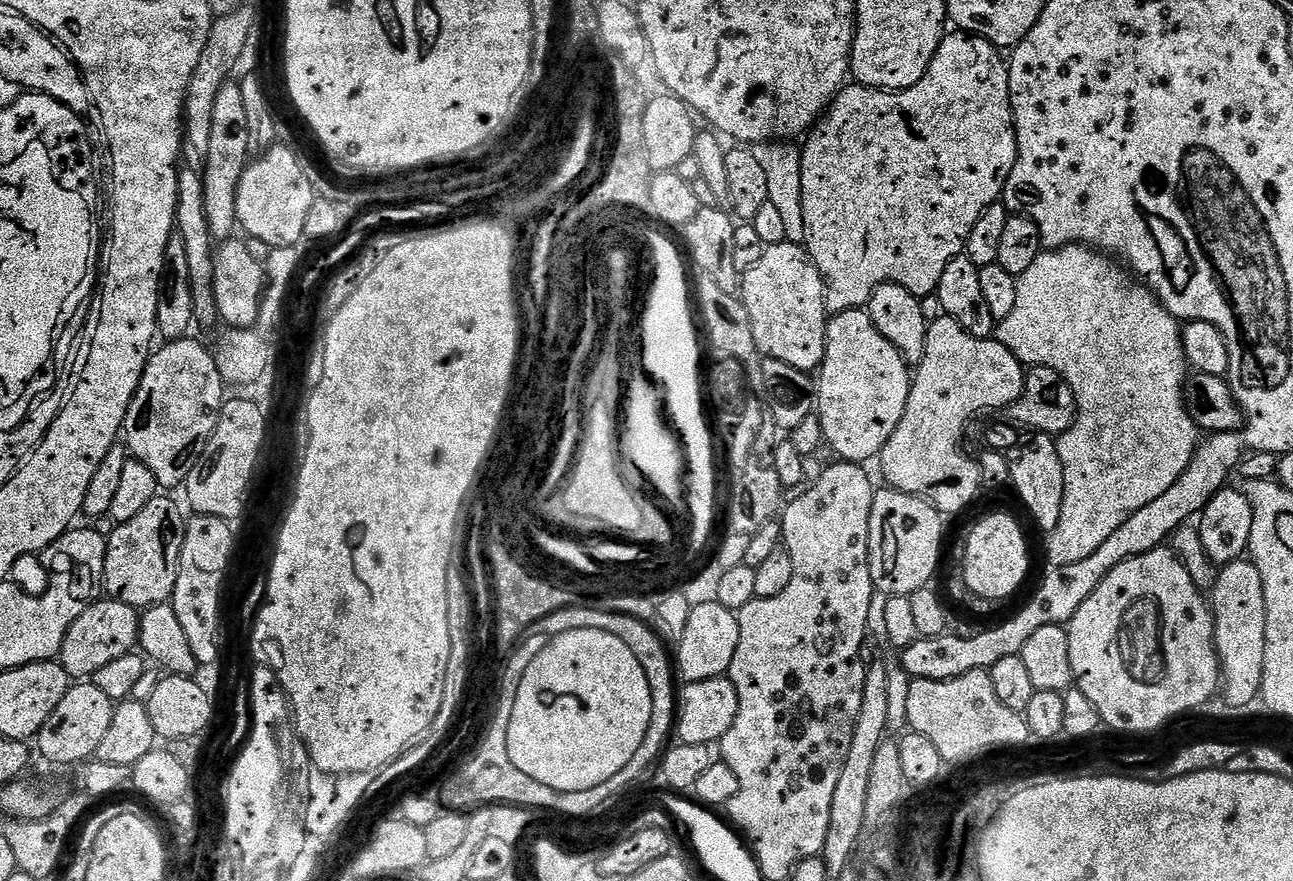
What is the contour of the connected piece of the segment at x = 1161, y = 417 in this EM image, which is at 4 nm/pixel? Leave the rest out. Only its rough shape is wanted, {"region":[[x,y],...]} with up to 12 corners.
{"region":[[1107,255],[1018,277],[994,332],[1076,399],[1048,564],[1198,450],[1176,317]]}

